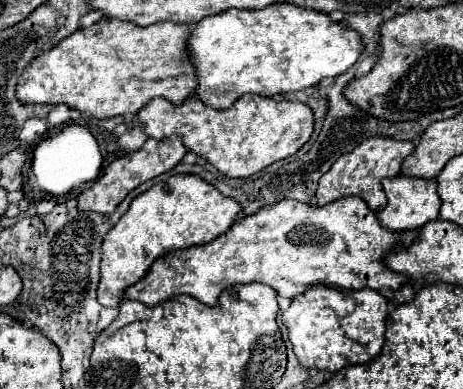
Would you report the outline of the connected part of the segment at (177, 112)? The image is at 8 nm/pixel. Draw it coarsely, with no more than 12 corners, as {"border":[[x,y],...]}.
{"border":[[243,95],[217,111],[153,99],[119,147],[179,135],[223,175],[251,177],[309,141],[301,101]]}

